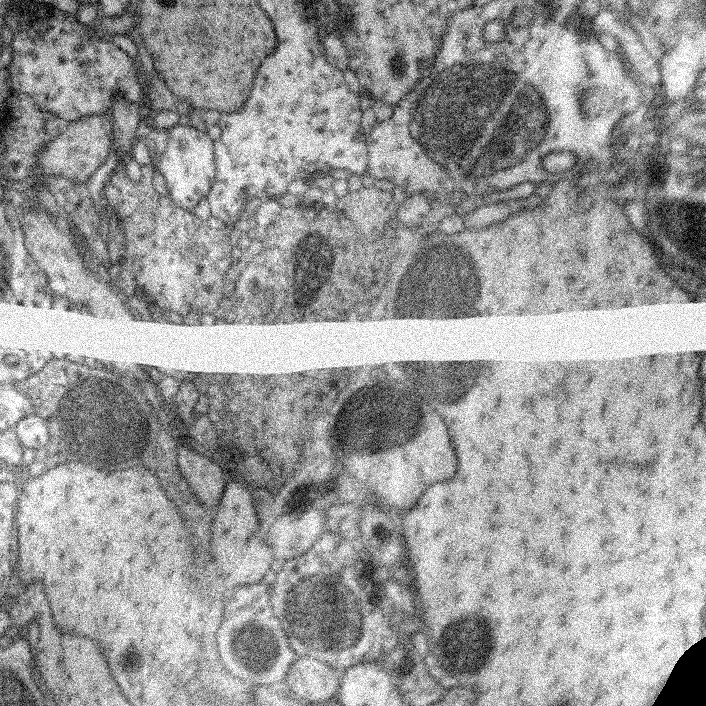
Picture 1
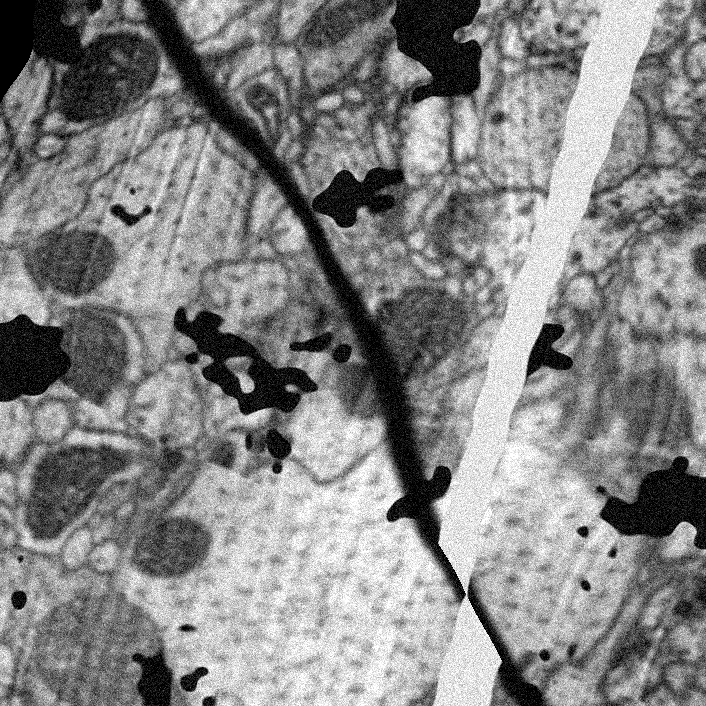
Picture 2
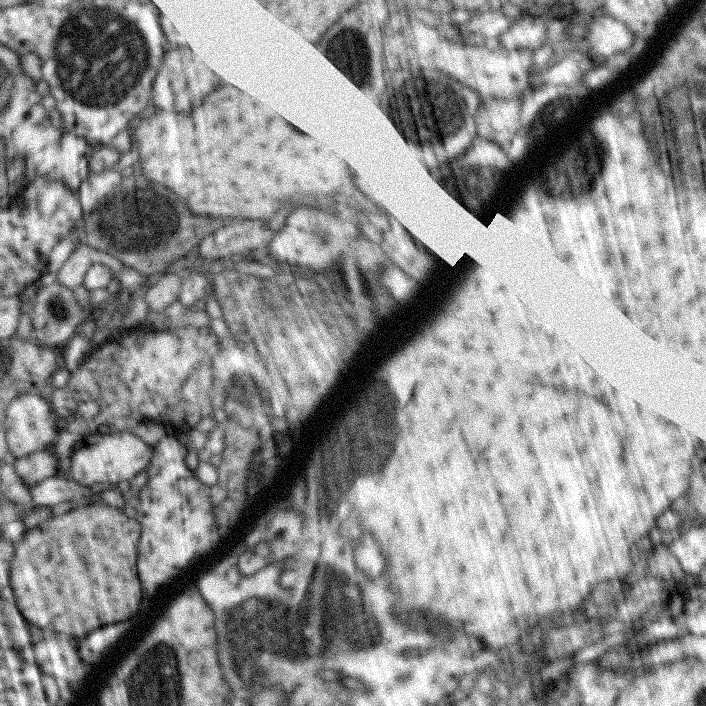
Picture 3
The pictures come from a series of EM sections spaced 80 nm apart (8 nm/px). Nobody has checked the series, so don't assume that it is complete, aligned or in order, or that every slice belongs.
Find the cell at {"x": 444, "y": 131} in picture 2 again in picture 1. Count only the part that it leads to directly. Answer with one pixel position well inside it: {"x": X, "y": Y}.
{"x": 184, "y": 155}

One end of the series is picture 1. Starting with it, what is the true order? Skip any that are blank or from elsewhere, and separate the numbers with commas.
1, 3, 2

